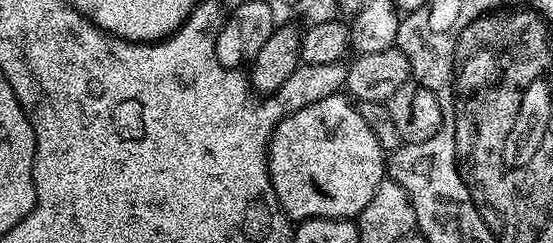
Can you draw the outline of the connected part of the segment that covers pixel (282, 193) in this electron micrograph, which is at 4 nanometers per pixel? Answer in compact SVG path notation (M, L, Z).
M336 94L294 109L277 125L267 145L267 173L271 176L278 207L292 221L313 218L349 220L358 217L359 212L369 206L373 190L377 190L384 180L385 153L377 134L369 130L369 122L361 118L358 107L346 95Z

